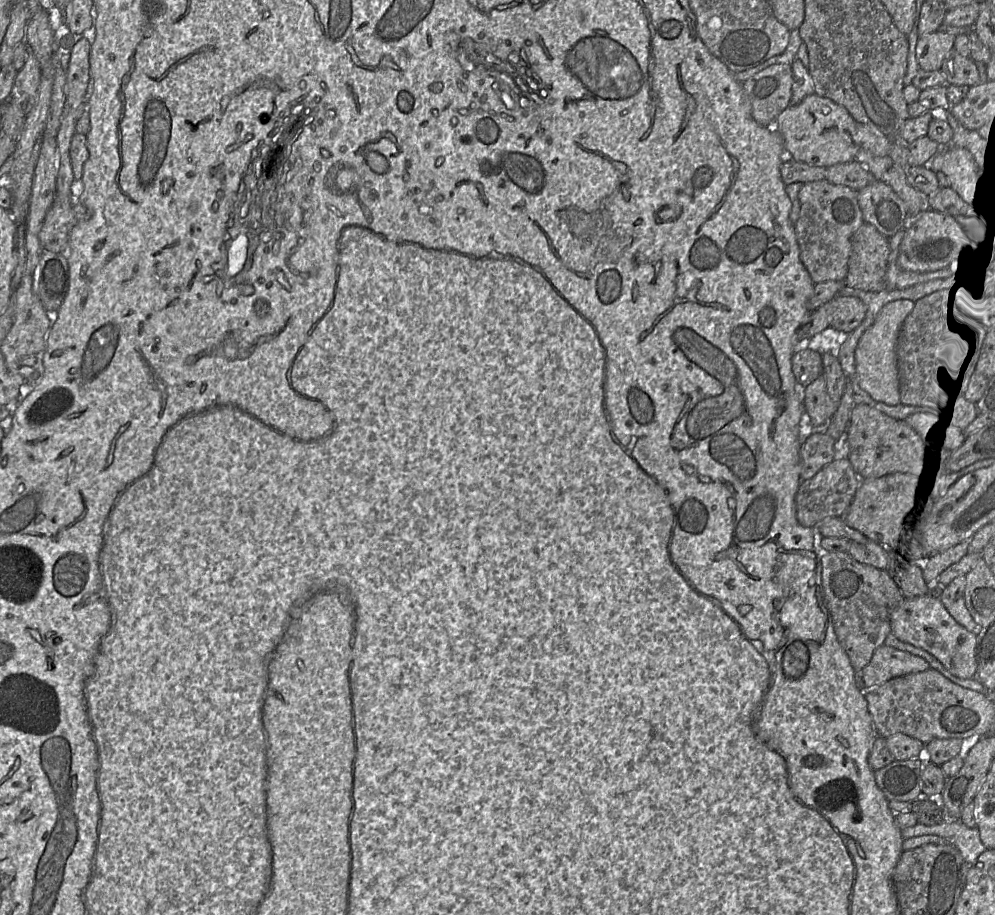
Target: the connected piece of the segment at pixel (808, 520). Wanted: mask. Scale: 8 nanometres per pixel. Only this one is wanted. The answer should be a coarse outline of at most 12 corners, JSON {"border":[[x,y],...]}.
{"border":[[844,455],[795,496],[798,522],[845,515],[860,479]]}

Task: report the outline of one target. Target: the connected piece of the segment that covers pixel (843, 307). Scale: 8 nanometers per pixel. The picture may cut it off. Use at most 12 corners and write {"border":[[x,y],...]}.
{"border":[[858,297],[830,301],[830,326],[850,333],[866,317]]}

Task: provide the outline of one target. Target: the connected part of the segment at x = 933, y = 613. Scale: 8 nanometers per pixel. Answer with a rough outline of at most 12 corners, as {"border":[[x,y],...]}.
{"border":[[937,592],[905,598],[891,633],[959,678],[977,672],[977,634]]}

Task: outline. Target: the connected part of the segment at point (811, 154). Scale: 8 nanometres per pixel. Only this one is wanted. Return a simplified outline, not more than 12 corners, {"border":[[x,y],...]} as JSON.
{"border":[[815,93],[774,128],[784,157],[818,167],[855,160],[857,122]]}

